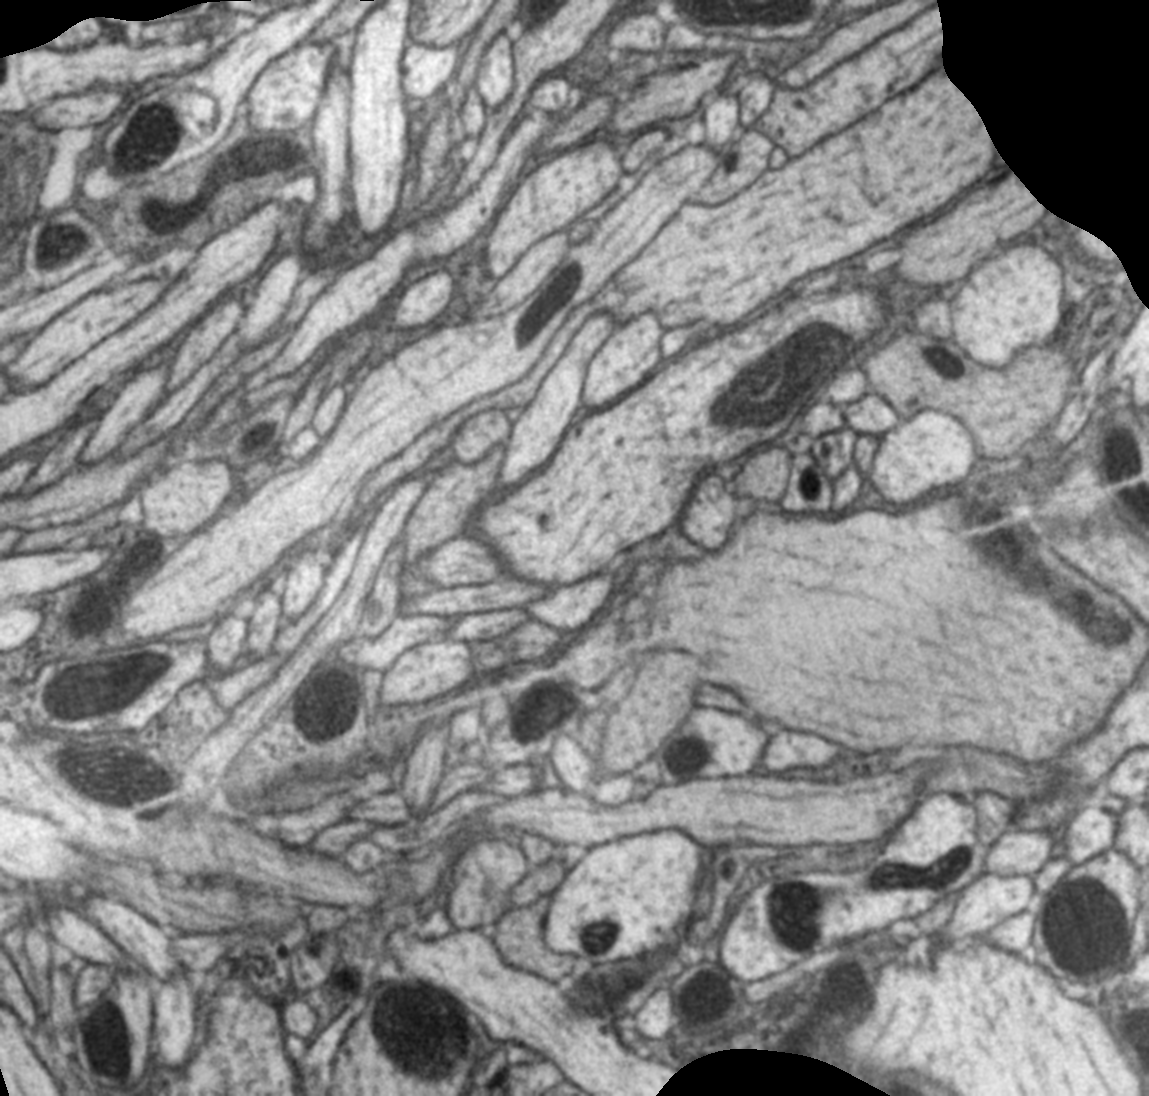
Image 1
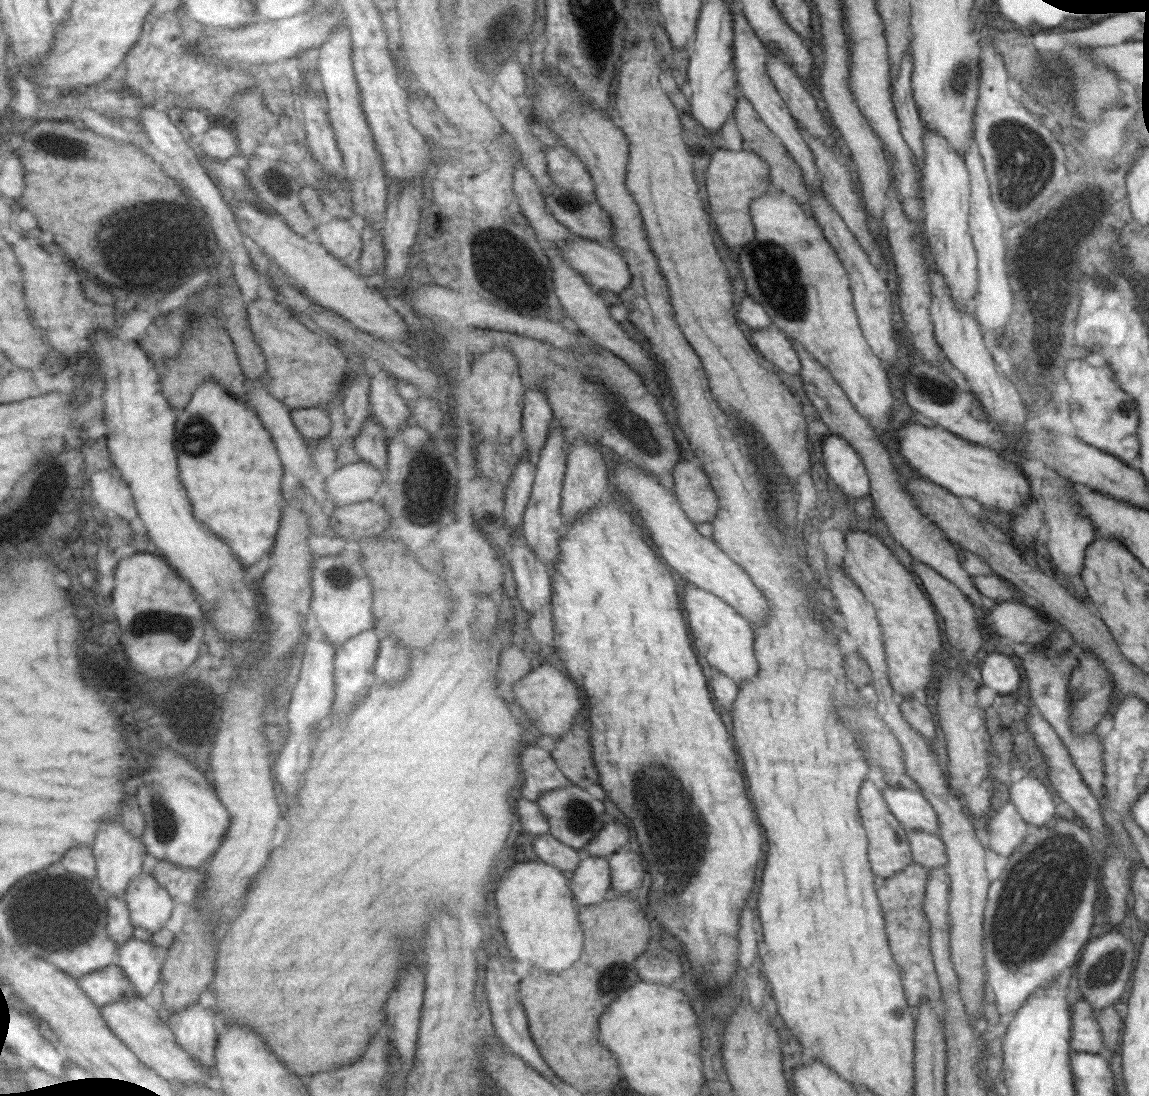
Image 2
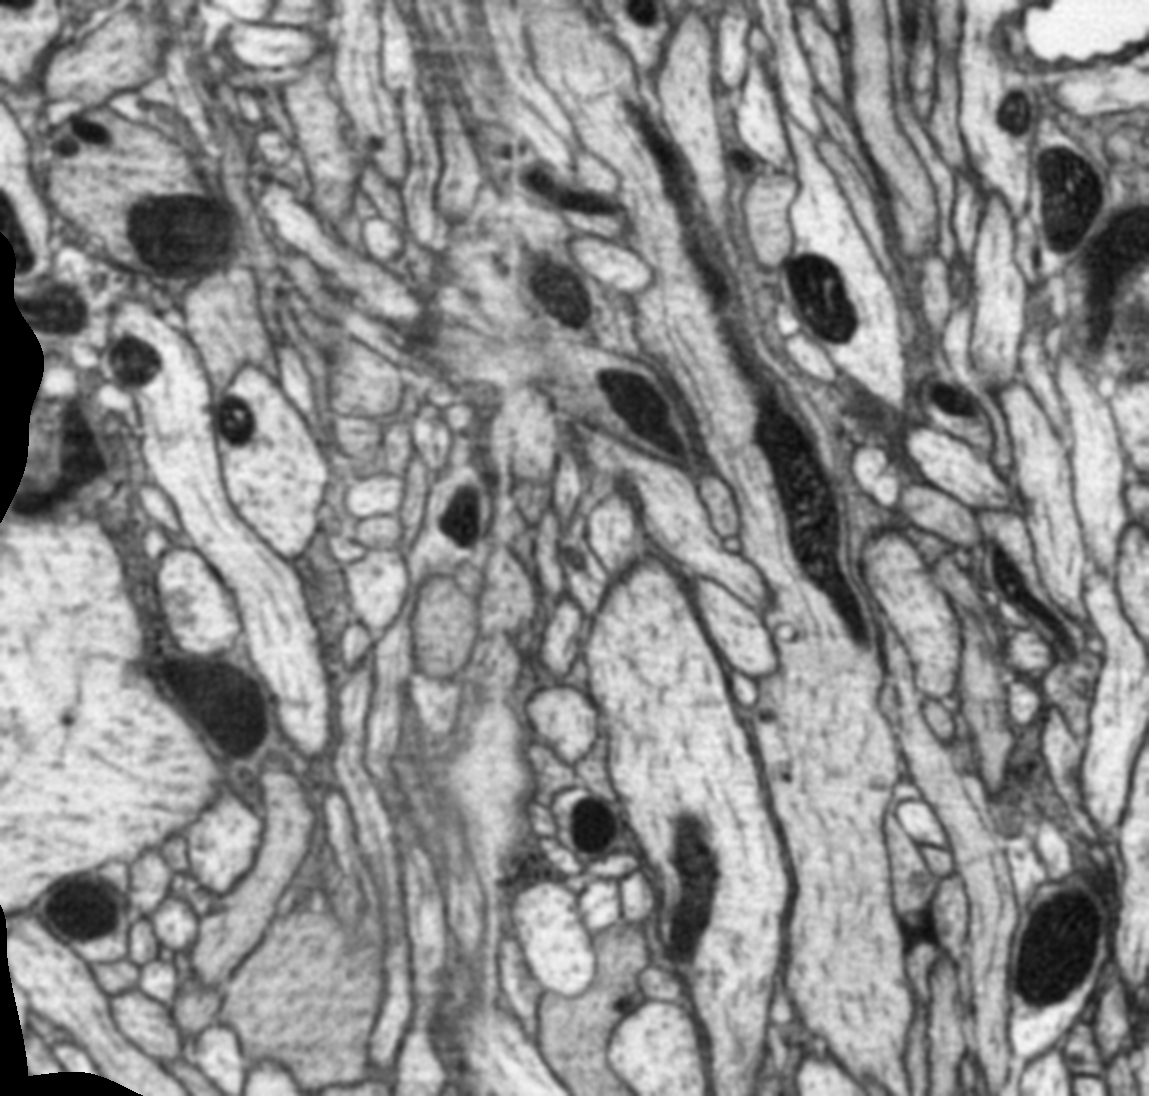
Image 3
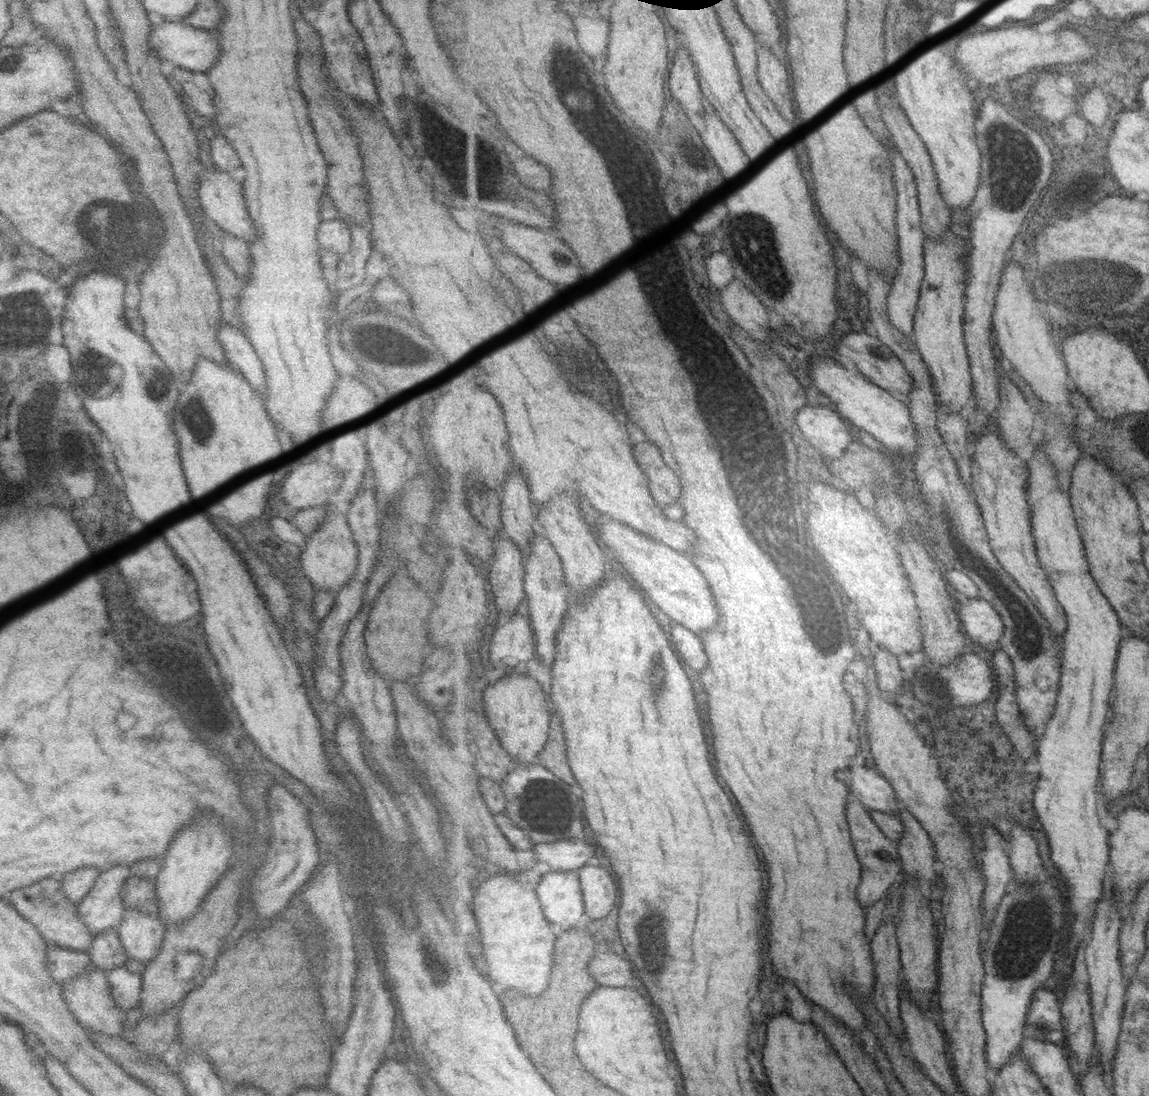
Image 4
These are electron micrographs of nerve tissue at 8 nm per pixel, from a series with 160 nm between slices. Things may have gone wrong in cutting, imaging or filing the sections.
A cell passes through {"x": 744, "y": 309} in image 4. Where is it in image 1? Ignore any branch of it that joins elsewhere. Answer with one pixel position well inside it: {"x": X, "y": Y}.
{"x": 323, "y": 420}

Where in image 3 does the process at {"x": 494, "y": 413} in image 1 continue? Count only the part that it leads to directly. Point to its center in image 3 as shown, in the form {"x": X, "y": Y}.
{"x": 717, "y": 495}

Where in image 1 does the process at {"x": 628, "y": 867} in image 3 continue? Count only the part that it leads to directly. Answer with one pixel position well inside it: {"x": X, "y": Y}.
{"x": 821, "y": 417}

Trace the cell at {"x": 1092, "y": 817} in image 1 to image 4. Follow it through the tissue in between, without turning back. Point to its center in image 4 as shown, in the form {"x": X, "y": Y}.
{"x": 125, "y": 988}

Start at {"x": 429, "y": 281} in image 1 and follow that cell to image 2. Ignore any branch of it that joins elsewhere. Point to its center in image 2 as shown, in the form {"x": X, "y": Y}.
{"x": 847, "y": 468}

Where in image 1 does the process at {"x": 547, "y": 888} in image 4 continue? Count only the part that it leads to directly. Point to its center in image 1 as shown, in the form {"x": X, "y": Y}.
{"x": 870, "y": 413}

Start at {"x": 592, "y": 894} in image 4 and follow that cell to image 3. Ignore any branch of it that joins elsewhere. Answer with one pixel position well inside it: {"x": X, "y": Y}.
{"x": 640, "y": 899}

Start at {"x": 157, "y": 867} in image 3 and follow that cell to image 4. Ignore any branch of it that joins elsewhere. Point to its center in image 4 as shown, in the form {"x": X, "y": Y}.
{"x": 101, "y": 910}

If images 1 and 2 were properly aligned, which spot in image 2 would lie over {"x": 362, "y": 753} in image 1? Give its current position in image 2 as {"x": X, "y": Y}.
{"x": 446, "y": 282}

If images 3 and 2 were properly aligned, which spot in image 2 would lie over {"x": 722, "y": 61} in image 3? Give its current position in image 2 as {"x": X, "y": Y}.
{"x": 669, "y": 45}

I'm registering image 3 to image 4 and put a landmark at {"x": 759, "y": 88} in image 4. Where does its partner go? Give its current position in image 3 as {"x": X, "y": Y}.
{"x": 802, "y": 92}

